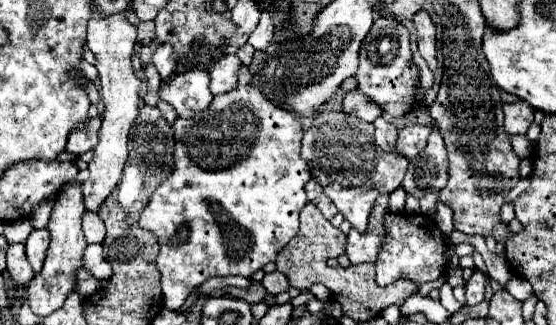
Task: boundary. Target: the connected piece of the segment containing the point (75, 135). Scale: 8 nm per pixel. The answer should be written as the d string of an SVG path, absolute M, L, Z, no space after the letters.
M93 118L85 124L83 130L73 130L69 134L69 140L67 140L67 152L73 152L73 154L83 154L91 148L95 148L97 144L97 130L101 126L101 120L99 118Z

